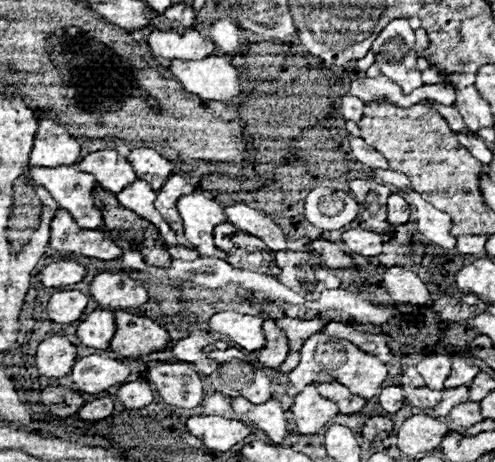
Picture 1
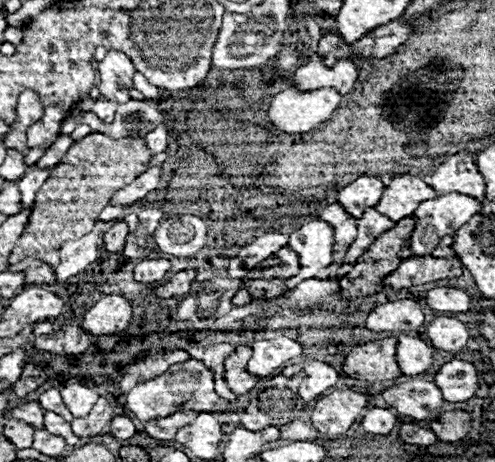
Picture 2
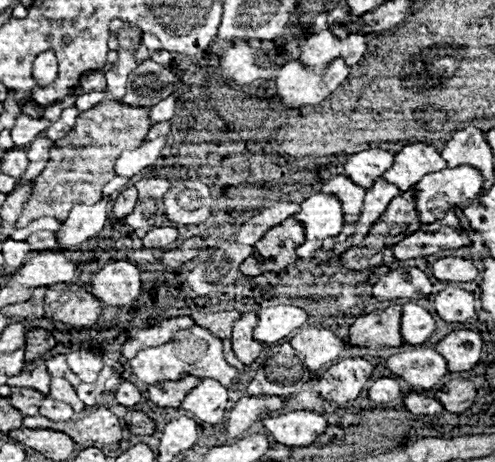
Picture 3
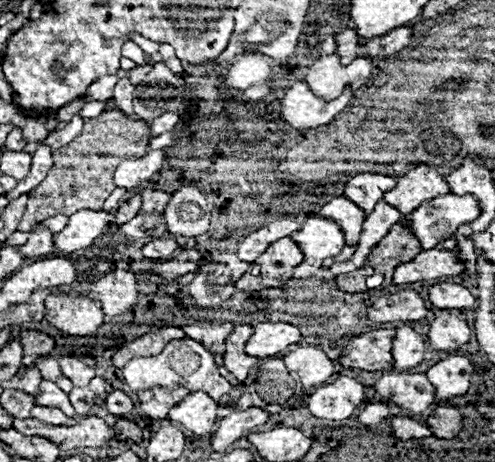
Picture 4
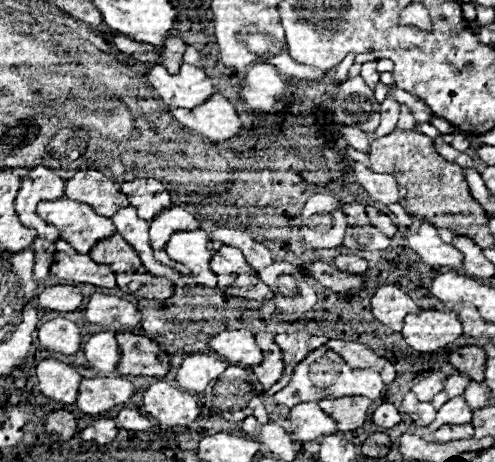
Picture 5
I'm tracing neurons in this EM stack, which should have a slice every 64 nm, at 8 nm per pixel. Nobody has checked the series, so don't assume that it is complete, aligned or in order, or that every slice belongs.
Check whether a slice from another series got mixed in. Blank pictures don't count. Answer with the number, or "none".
none

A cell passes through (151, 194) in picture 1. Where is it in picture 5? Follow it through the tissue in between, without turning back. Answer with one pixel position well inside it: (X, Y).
(132, 230)

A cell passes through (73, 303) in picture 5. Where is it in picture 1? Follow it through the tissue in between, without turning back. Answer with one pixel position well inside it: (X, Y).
(60, 273)

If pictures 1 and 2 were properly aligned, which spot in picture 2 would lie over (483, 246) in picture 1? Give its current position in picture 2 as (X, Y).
(31, 273)

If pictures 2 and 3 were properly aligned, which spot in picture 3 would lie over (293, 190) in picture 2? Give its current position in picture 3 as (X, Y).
(302, 156)

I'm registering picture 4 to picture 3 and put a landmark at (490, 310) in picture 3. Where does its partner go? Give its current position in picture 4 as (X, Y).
(486, 336)

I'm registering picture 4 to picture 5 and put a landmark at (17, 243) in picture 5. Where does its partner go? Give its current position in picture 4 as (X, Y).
(492, 244)

